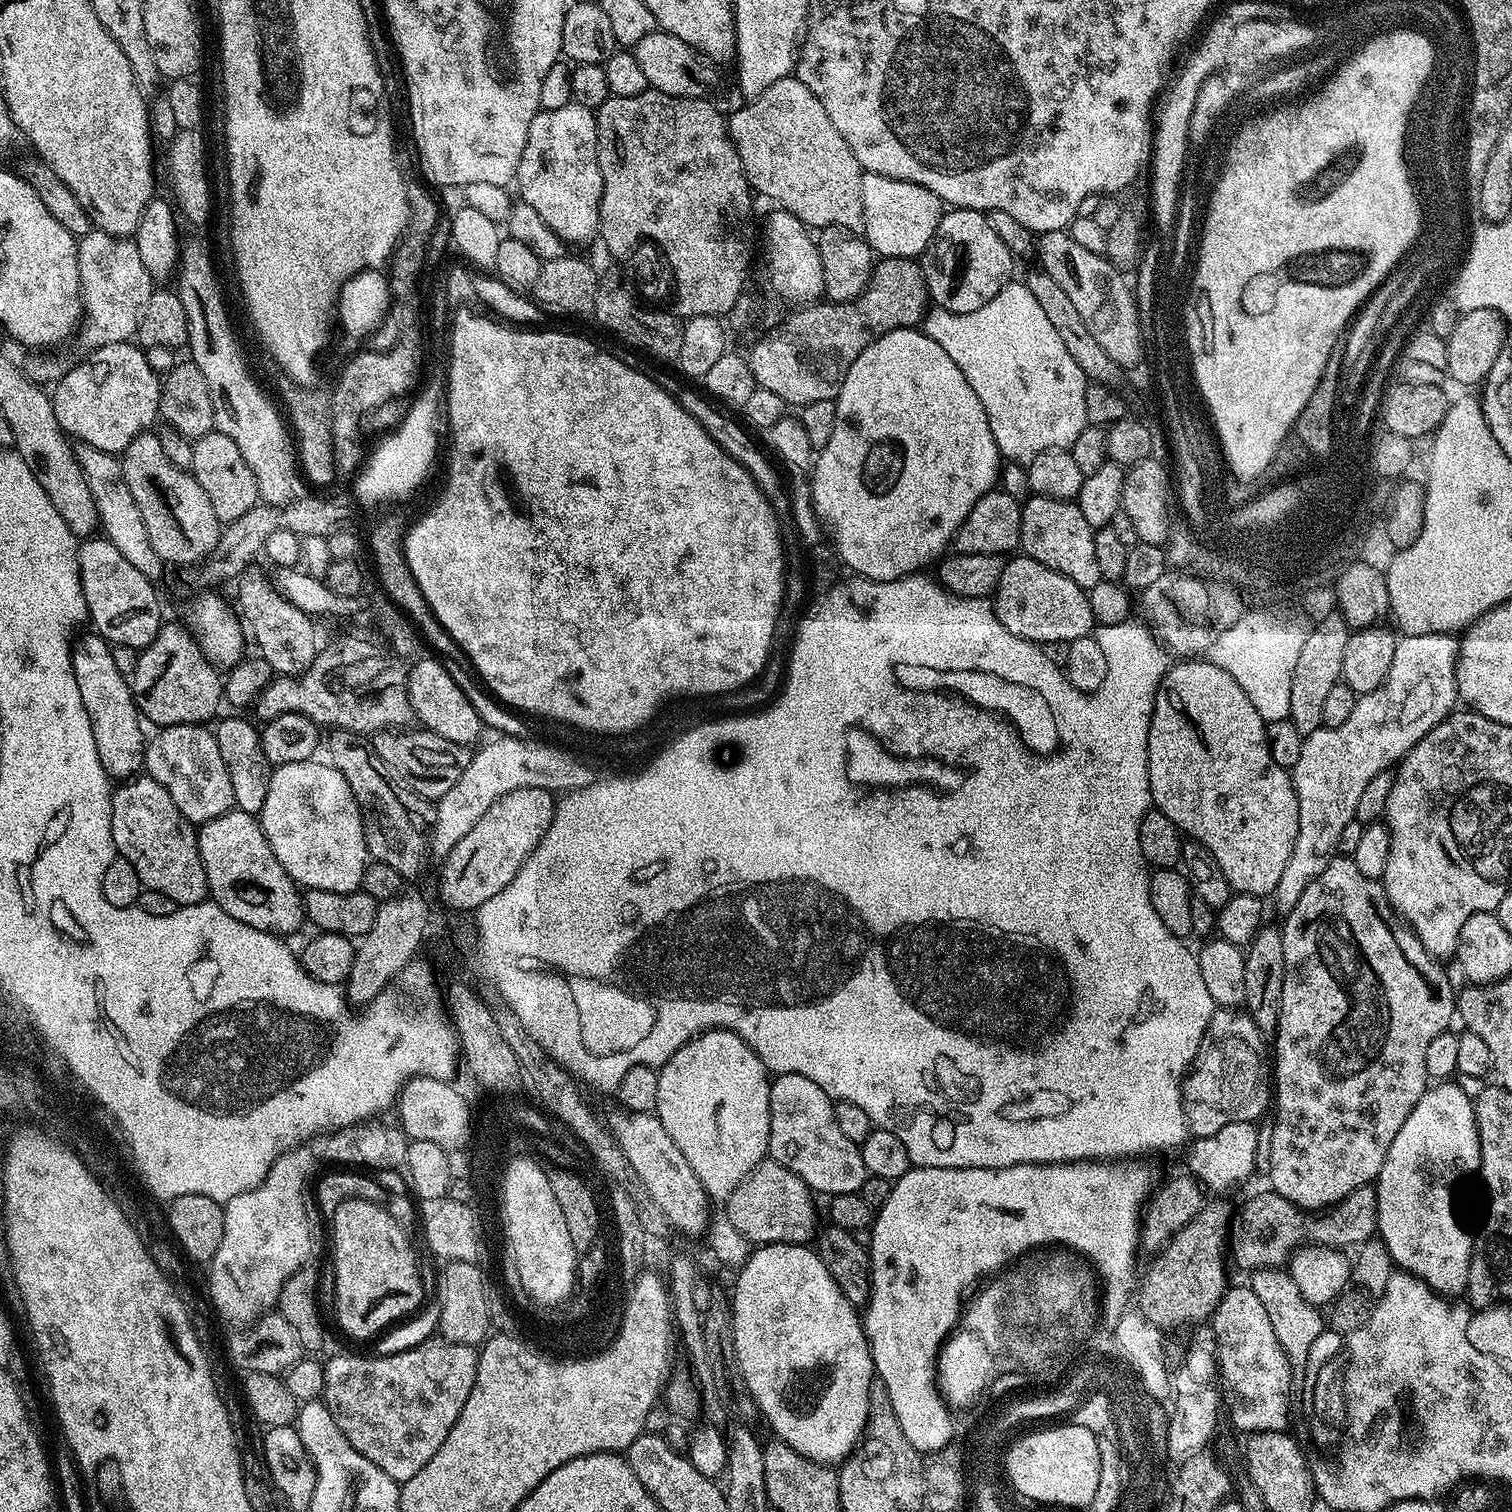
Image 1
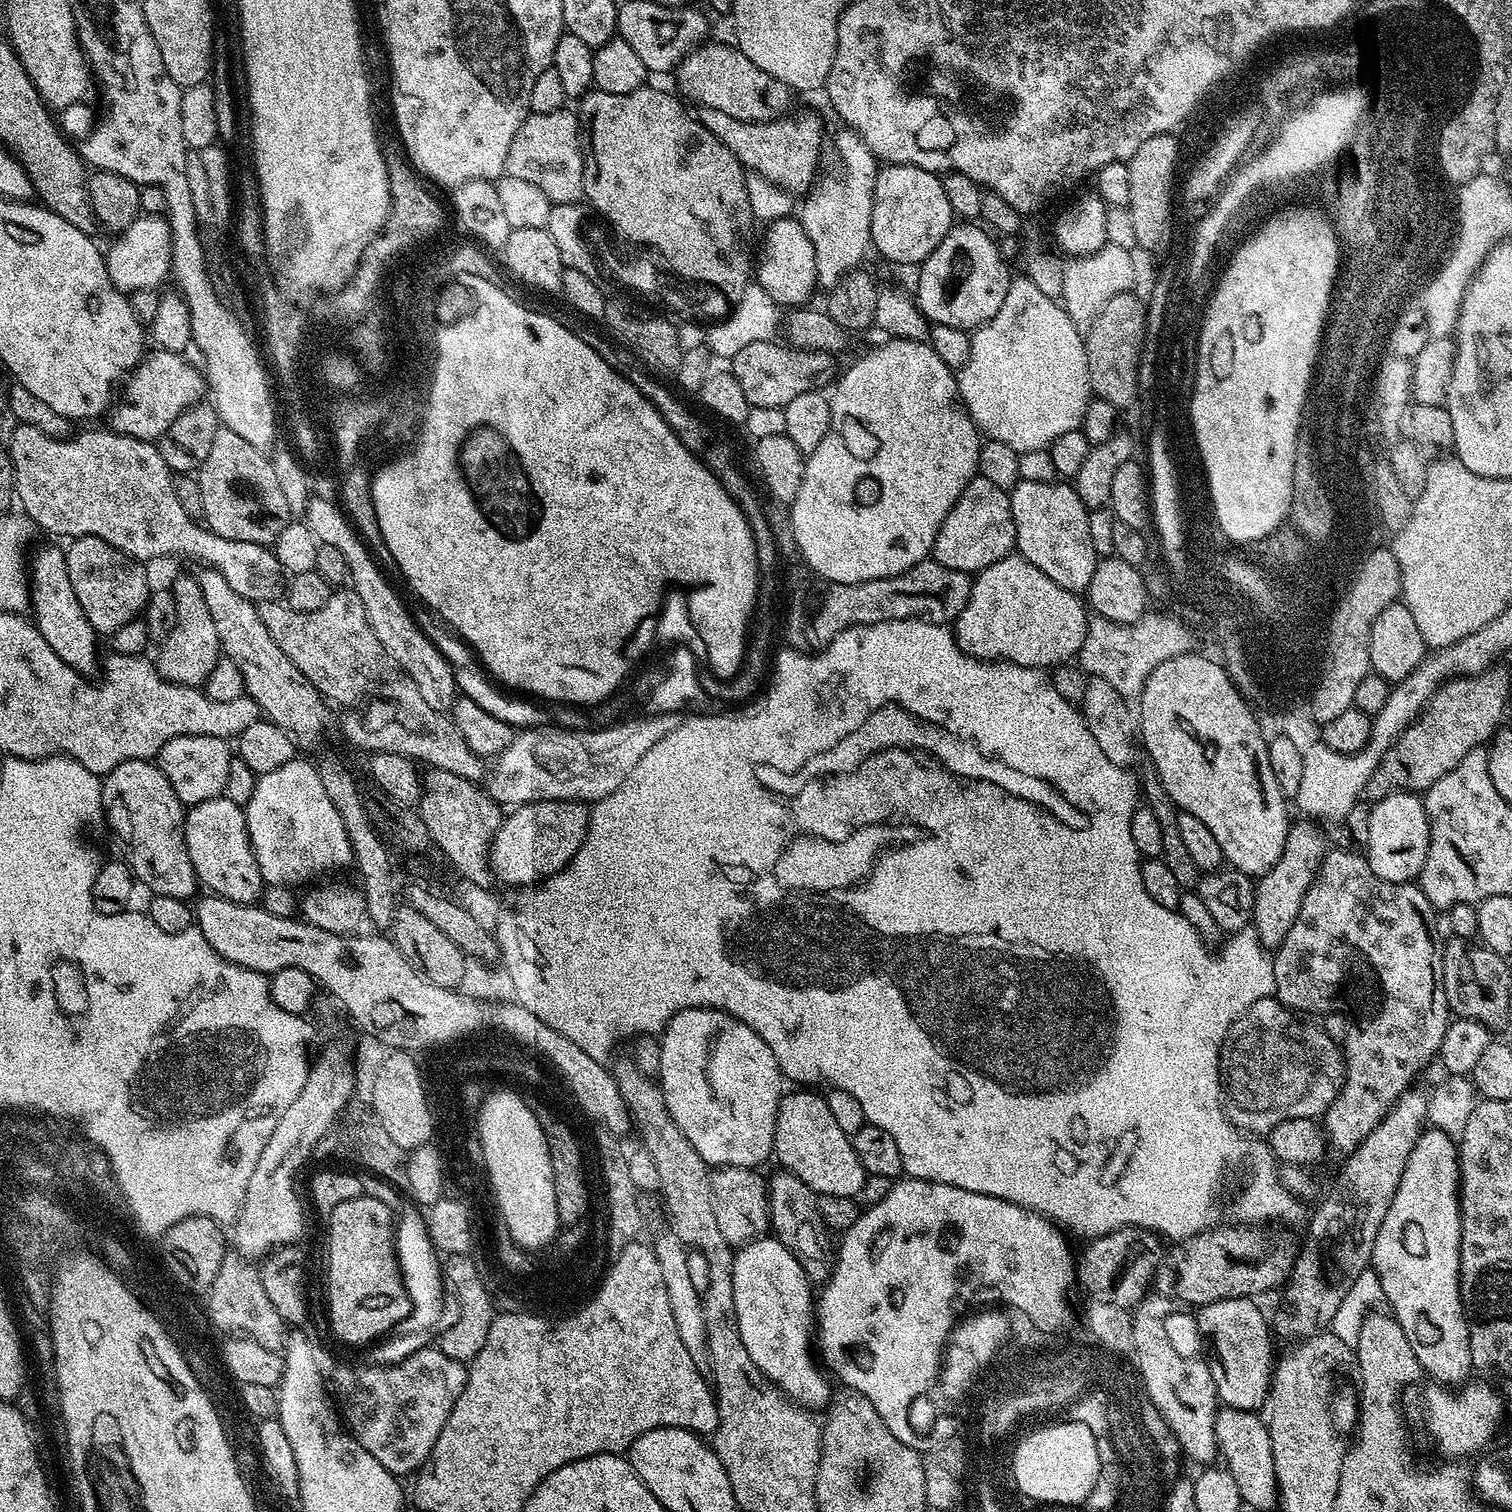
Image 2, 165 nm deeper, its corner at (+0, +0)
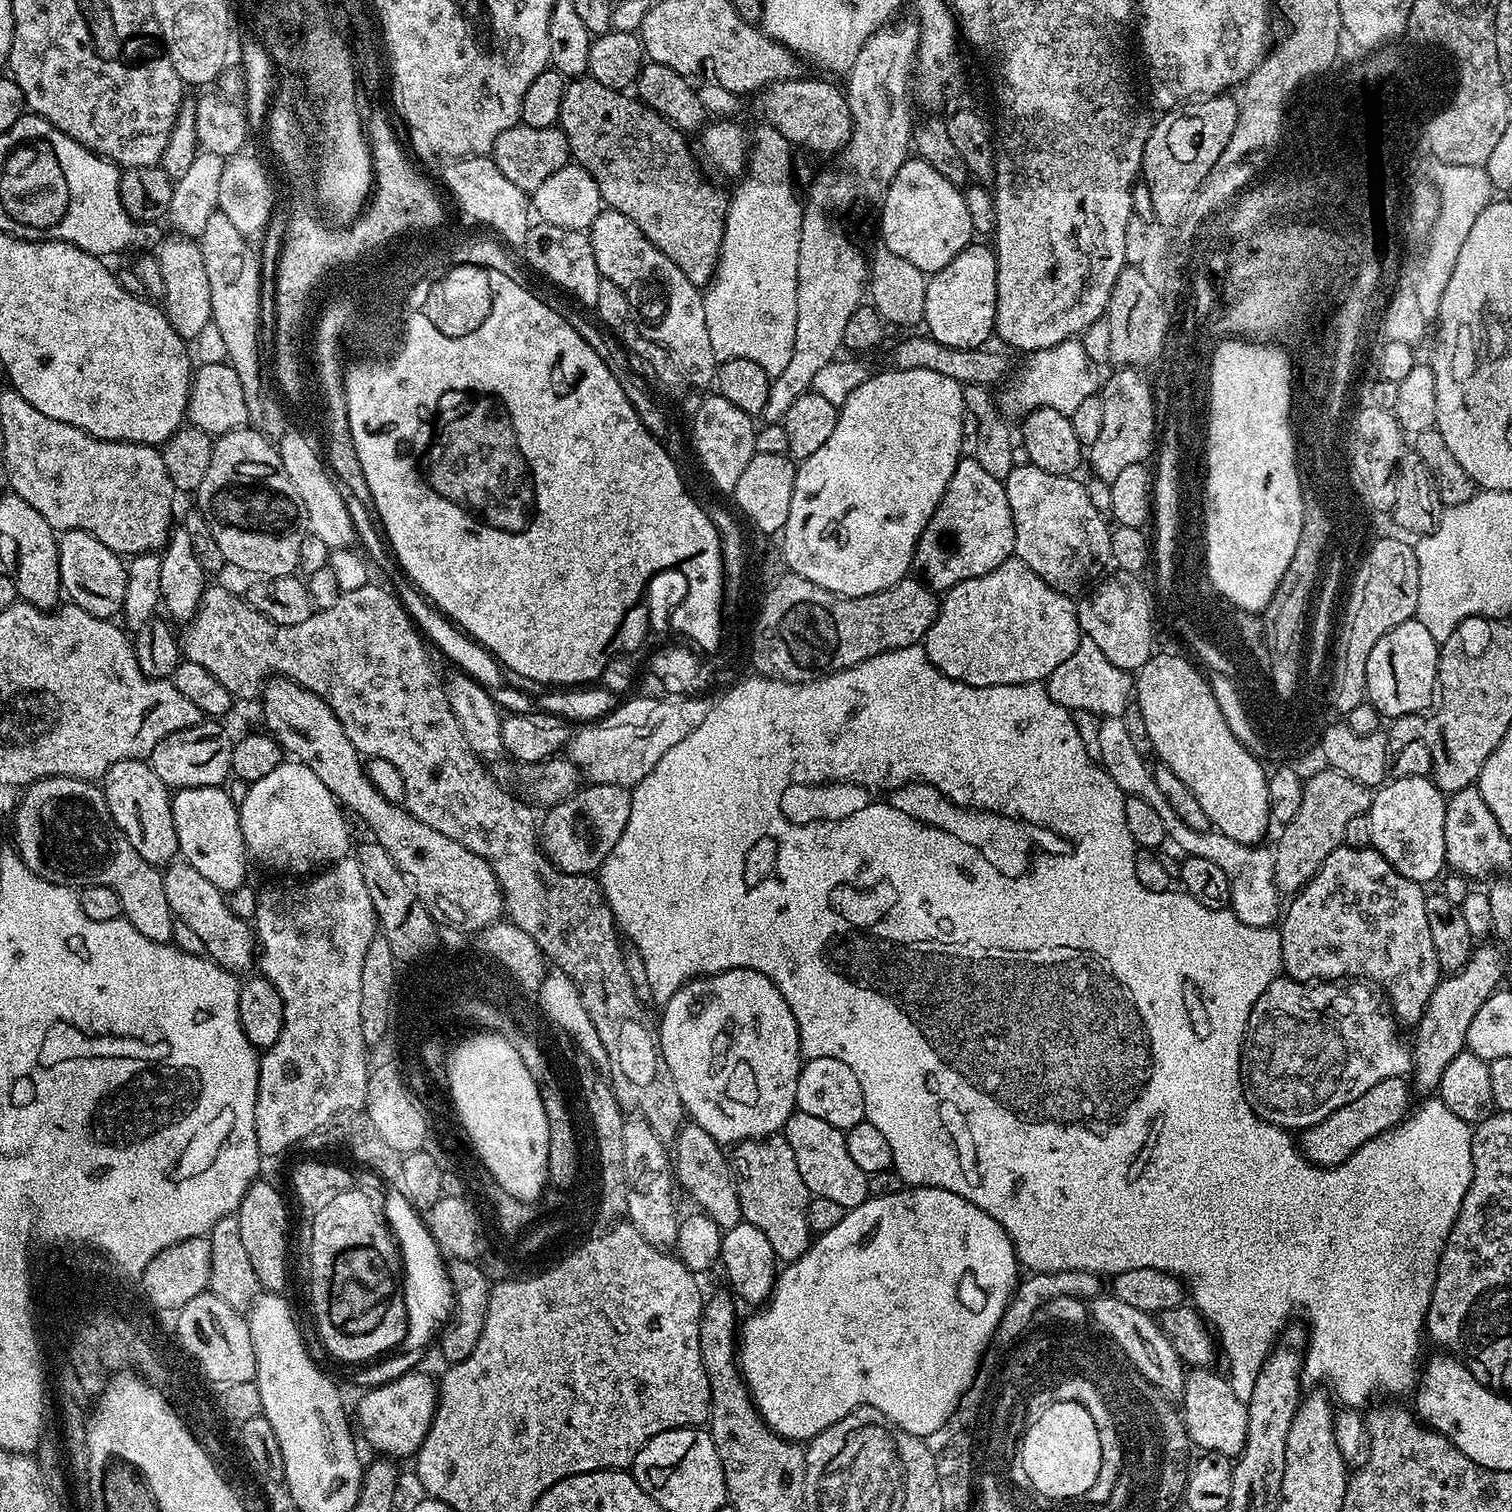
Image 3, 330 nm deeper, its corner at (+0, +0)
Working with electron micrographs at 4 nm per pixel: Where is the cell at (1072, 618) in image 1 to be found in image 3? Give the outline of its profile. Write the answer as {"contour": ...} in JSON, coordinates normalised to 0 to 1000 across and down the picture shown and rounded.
{"contour":[[[670,369],[655,377],[655,380],[634,385],[624,392],[622,405],[611,421],[610,428],[620,444],[645,455],[690,451],[714,426],[716,419],[712,404],[712,397],[707,392],[697,390],[679,372]]]}

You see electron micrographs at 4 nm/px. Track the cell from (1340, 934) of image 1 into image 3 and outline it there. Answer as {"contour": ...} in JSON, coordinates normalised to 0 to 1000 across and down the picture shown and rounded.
{"contour":[[[883,561],[868,583],[854,593],[854,599],[846,609],[849,642],[853,647],[863,649],[889,649],[892,647],[909,649],[919,665],[920,671],[927,678],[938,677],[946,657],[948,657],[954,647],[951,631],[948,631],[948,620],[946,620],[946,612],[943,610],[942,592],[940,585],[925,578],[909,561]]]}

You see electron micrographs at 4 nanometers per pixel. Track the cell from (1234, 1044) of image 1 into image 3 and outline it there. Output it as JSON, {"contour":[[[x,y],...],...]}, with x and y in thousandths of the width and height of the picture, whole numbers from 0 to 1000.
{"contour":[[[851,644],[845,645],[838,649],[837,653],[831,658],[831,661],[825,667],[825,678],[823,685],[823,691],[820,692],[820,712],[823,716],[823,725],[826,731],[832,737],[833,740],[844,743],[850,747],[862,747],[874,742],[878,737],[882,737],[886,732],[896,728],[897,726],[906,721],[917,712],[931,712],[934,708],[934,695],[926,688],[923,683],[925,675],[920,671],[914,661],[913,657],[909,653],[902,649],[863,649],[854,648]]]}

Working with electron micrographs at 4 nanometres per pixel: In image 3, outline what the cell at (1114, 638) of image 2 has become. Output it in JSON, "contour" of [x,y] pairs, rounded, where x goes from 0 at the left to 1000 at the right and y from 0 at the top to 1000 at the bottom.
{"contour":[[[719,422],[715,423],[710,433],[708,433],[708,435],[705,435],[700,443],[693,446],[692,454],[694,462],[700,464],[700,467],[707,470],[722,470],[728,475],[743,474],[750,460],[749,448],[733,437],[729,430]]]}

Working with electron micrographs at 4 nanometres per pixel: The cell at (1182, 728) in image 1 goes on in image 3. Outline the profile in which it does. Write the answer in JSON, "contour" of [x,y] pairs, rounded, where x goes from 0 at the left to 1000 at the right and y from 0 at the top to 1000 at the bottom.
{"contour":[[[765,431],[755,440],[750,447],[750,466],[754,468],[754,474],[757,476],[757,484],[765,497],[767,505],[776,509],[787,525],[792,528],[795,536],[798,538],[800,546],[804,550],[815,554],[817,557],[833,559],[839,550],[839,515],[834,503],[814,485],[808,470],[802,458],[800,448],[793,444],[783,434],[777,434],[775,431]]]}

